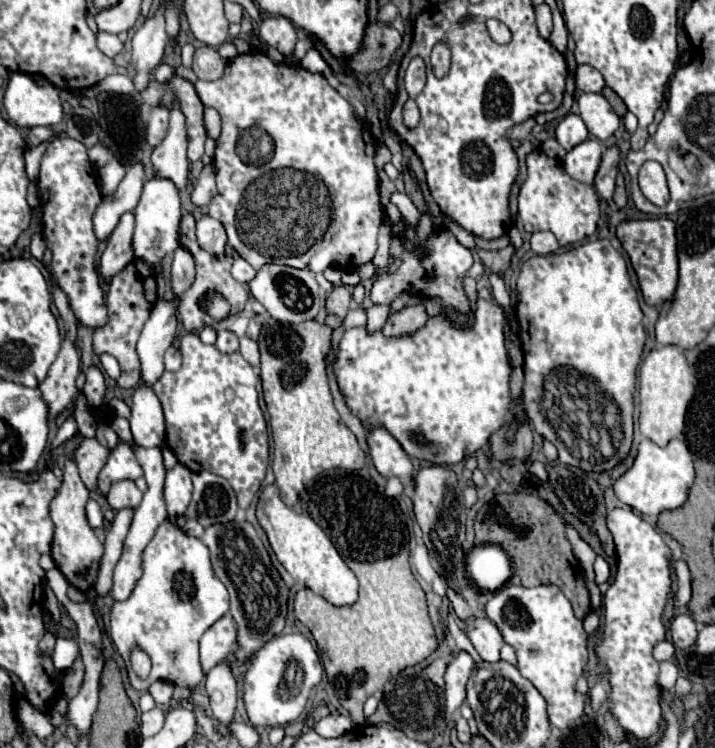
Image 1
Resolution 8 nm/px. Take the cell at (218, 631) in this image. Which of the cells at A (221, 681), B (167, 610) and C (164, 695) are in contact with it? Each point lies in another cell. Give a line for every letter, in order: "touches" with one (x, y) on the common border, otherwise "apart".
A: touches (218, 663)
B: touches (200, 638)
C: apart

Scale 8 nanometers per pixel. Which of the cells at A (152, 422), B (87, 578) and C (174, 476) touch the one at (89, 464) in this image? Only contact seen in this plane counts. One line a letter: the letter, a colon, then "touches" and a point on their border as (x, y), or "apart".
A: apart
B: touches (80, 476)
C: apart

